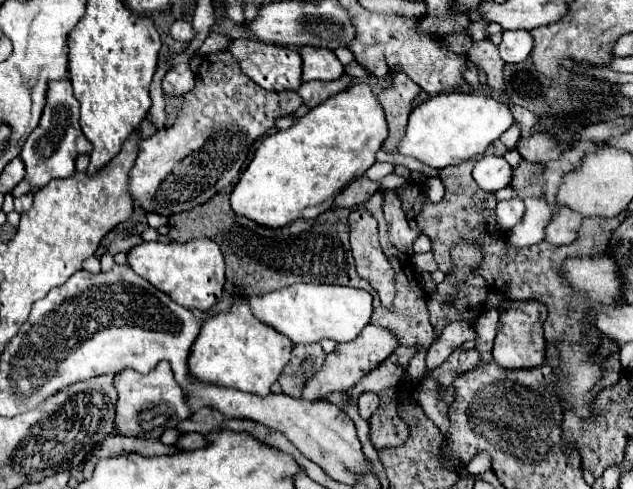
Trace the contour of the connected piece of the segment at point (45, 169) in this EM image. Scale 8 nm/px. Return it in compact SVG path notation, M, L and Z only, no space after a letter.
M60 79L60 81L50 81L48 83L48 97L46 97L46 107L42 113L42 119L32 131L32 135L26 139L20 159L26 165L26 179L32 183L34 189L44 187L52 179L62 179L70 177L74 173L74 161L76 161L76 151L78 155L90 153L92 143L84 137L80 123L78 123L78 101L72 95L72 83L70 79Z

